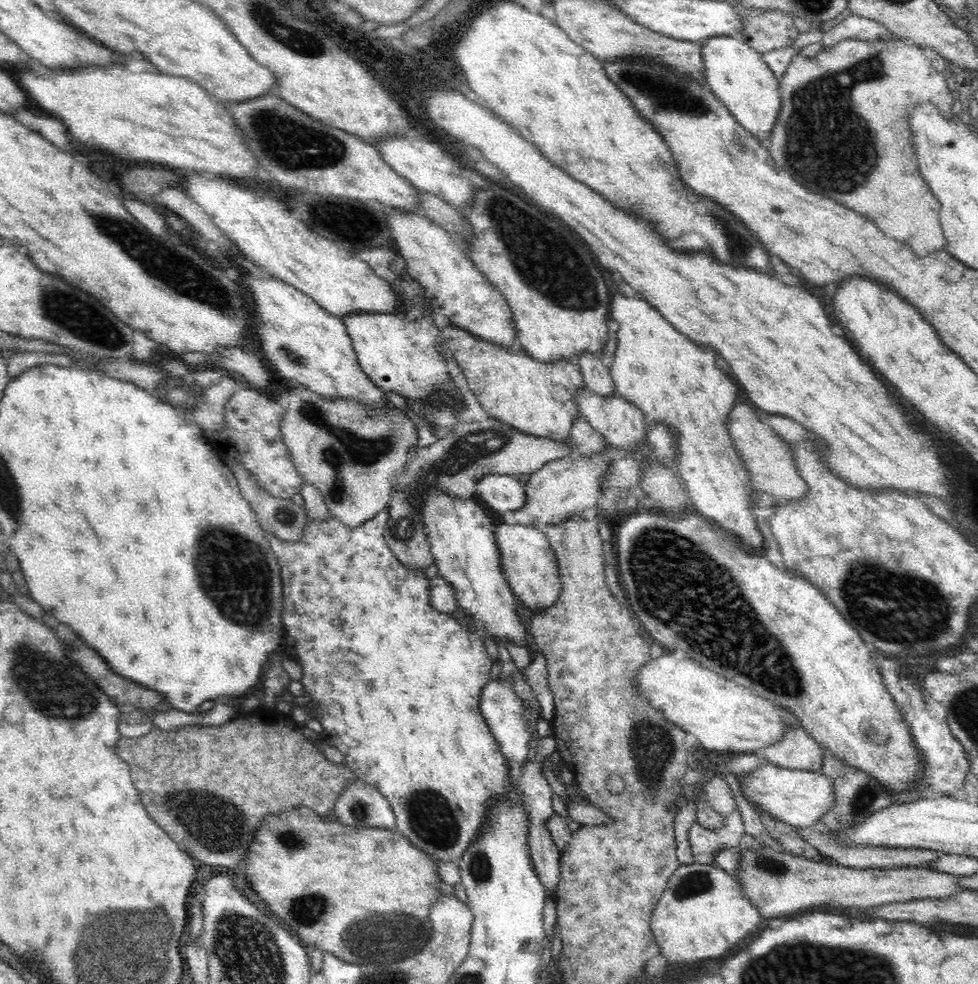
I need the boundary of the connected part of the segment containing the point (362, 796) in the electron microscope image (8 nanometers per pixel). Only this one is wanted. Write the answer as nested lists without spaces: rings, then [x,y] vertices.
[[[350,780],[336,800],[331,818],[343,826],[378,827],[394,830],[396,815],[392,805],[371,784]]]

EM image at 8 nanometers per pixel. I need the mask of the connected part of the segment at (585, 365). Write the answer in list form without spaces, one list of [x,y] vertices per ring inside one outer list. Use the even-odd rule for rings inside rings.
[[[590,352],[580,353],[575,363],[583,374],[585,387],[590,391],[602,396],[611,395],[616,391],[610,369],[604,366],[601,356],[596,356]]]

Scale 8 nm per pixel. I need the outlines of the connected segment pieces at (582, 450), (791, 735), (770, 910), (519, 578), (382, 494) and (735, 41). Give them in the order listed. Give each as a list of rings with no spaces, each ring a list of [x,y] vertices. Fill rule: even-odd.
[[[582,414],[573,420],[570,432],[575,454],[598,454],[608,446],[600,432],[596,431]]]
[[[792,727],[782,740],[765,748],[769,764],[791,769],[806,769],[822,773],[824,748],[803,727]]]
[[[770,847],[740,848],[740,870],[732,872],[732,877],[742,883],[748,899],[756,903],[760,915],[766,920],[774,920],[776,916],[820,908],[818,904],[840,904],[844,908],[870,908],[876,905],[894,902],[910,902],[910,900],[924,900],[924,898],[939,898],[946,900],[960,892],[960,877],[952,873],[934,871],[928,867],[897,867],[890,869],[855,869],[842,865],[830,865],[826,862],[816,862],[783,850],[773,851]]]
[[[498,520],[495,526],[495,537],[500,549],[500,561],[502,571],[512,587],[515,596],[521,600],[521,604],[540,614],[554,606],[562,592],[562,579],[555,551],[542,529],[532,525],[522,525],[518,522],[514,525]]]
[[[302,386],[290,388],[286,394],[289,404],[281,422],[282,439],[302,478],[322,493],[330,515],[354,528],[389,508],[394,478],[406,466],[407,455],[418,442],[414,420],[393,403],[368,409],[360,401],[326,399]]]
[[[713,36],[702,40],[701,53],[704,67],[706,67],[706,81],[714,95],[730,110],[732,116],[745,130],[760,142],[767,143],[782,108],[782,91],[780,91],[780,82],[772,73],[772,69],[765,64],[762,55],[738,37],[731,36]]]

